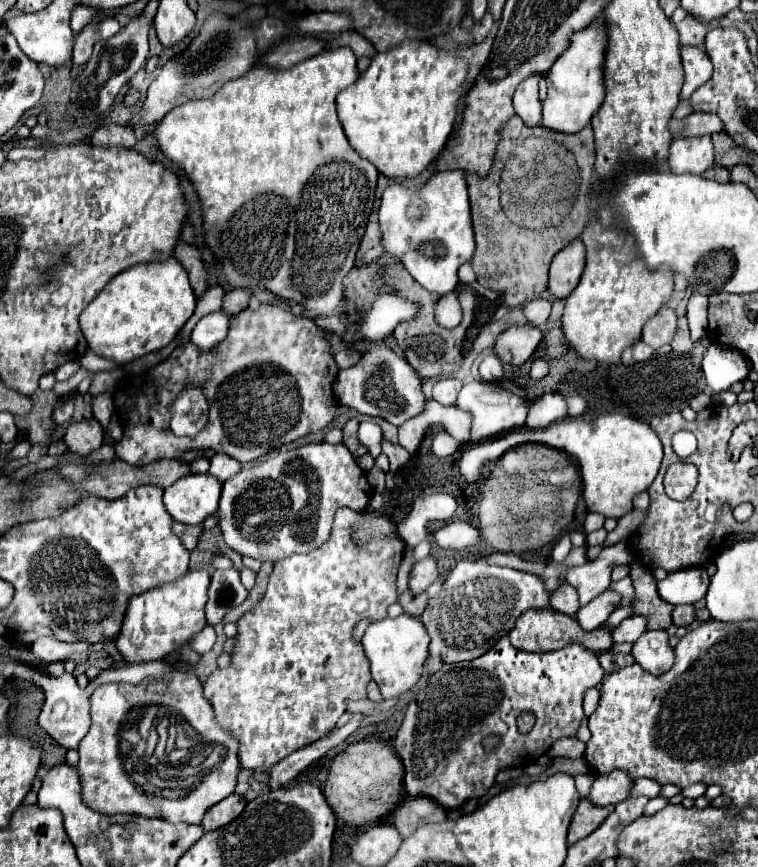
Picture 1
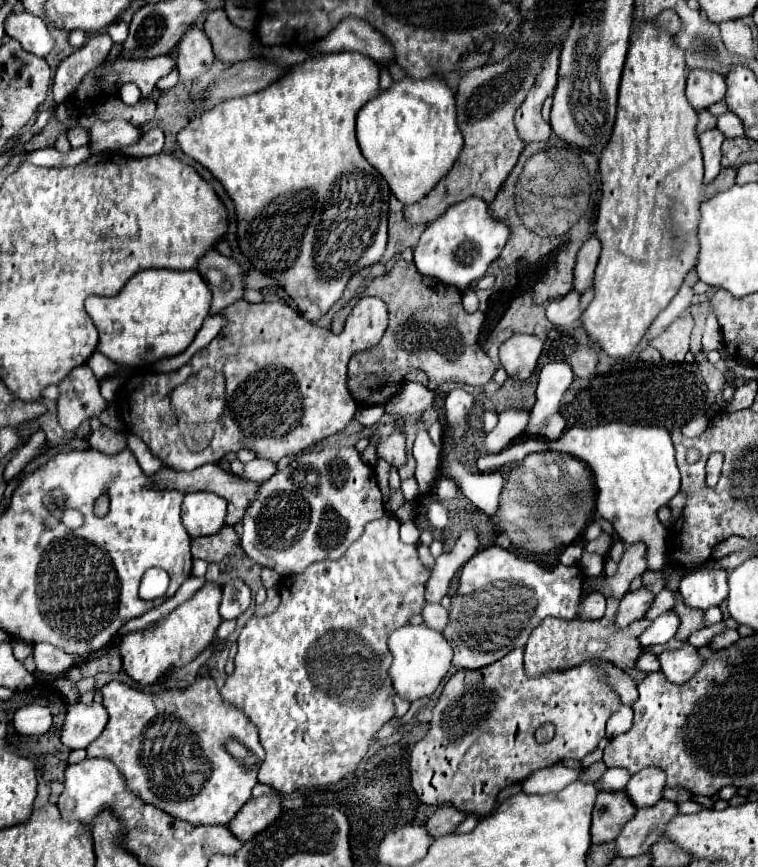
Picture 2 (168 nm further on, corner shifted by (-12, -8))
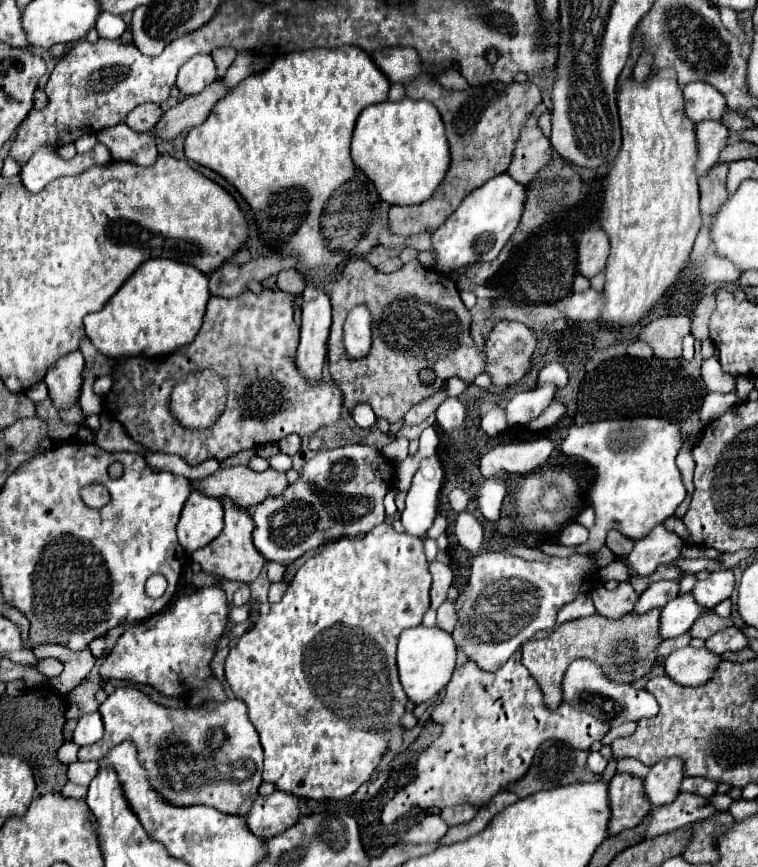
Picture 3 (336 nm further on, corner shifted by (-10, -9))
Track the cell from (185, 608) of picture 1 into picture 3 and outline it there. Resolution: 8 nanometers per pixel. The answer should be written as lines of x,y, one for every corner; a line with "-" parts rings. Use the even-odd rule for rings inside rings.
203,587
179,597
165,611
131,625
115,643
101,667
103,679
127,679
151,685
167,697
181,697
211,675
209,661
215,655
219,637
227,629
229,603
221,587

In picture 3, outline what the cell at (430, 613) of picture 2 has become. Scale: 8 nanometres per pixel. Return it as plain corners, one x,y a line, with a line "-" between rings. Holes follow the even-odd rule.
445,601
439,609
437,609
437,627
451,633
453,627
457,623
457,615
455,615
455,609
453,609
453,603
451,601

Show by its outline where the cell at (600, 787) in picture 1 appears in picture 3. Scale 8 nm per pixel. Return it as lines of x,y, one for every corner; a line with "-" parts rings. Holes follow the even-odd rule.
663,759
651,767
647,777
643,779
645,795
653,805
667,805
671,803
683,781
683,763
681,759

